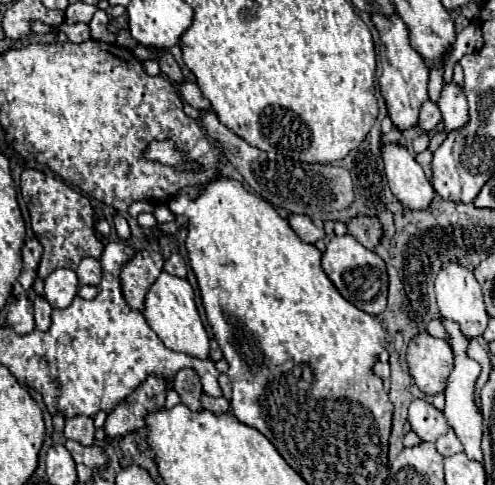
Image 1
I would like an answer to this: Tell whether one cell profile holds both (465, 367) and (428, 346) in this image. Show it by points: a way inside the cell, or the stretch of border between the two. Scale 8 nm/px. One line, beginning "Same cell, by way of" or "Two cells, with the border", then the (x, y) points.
Two cells, with the border (443, 392), (446, 388), (448, 377), (454, 368), (454, 354), (445, 338)

